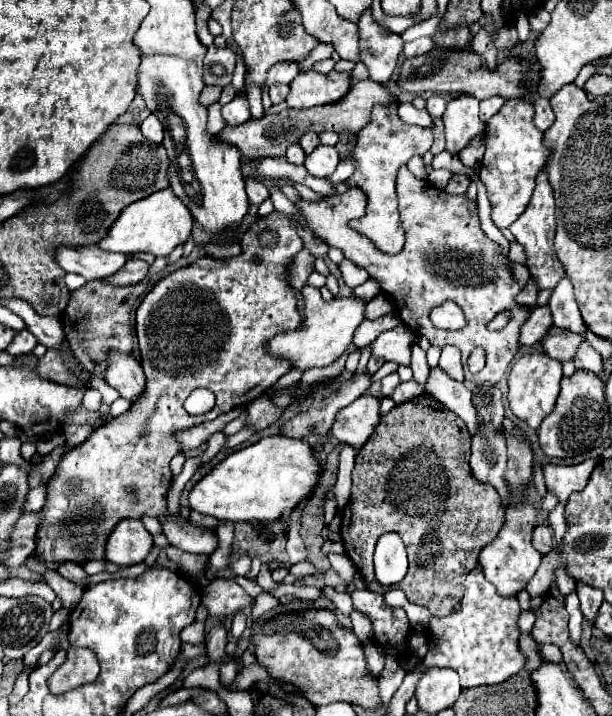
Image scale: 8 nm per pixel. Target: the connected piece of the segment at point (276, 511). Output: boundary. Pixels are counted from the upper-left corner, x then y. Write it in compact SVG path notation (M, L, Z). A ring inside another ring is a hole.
M266 436L256 444L226 456L190 492L190 506L230 522L274 522L290 514L302 500L310 498L322 482L320 466L312 446L286 436Z

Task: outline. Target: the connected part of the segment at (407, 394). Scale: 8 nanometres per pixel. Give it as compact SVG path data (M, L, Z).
M412 379L408 382L400 382L400 384L392 390L390 398L398 405L421 395L422 392L424 392L424 388Z

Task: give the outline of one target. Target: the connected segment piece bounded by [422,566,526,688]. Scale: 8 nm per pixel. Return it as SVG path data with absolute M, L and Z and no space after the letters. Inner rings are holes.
M476 566L465 580L462 608L456 614L430 620L428 654L422 660L426 668L448 666L460 674L462 688L474 688L482 684L500 684L510 676L516 676L526 666L526 656L518 648L520 638L520 604L516 598L502 598L494 586L486 582L482 568Z

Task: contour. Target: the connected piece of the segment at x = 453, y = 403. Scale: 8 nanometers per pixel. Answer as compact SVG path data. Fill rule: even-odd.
M432 368L428 382L424 386L438 402L442 402L448 410L456 412L468 426L468 430L474 434L478 432L478 428L482 426L482 422L478 420L476 408L472 404L472 392L460 384L454 382L448 374L444 374L440 368Z

